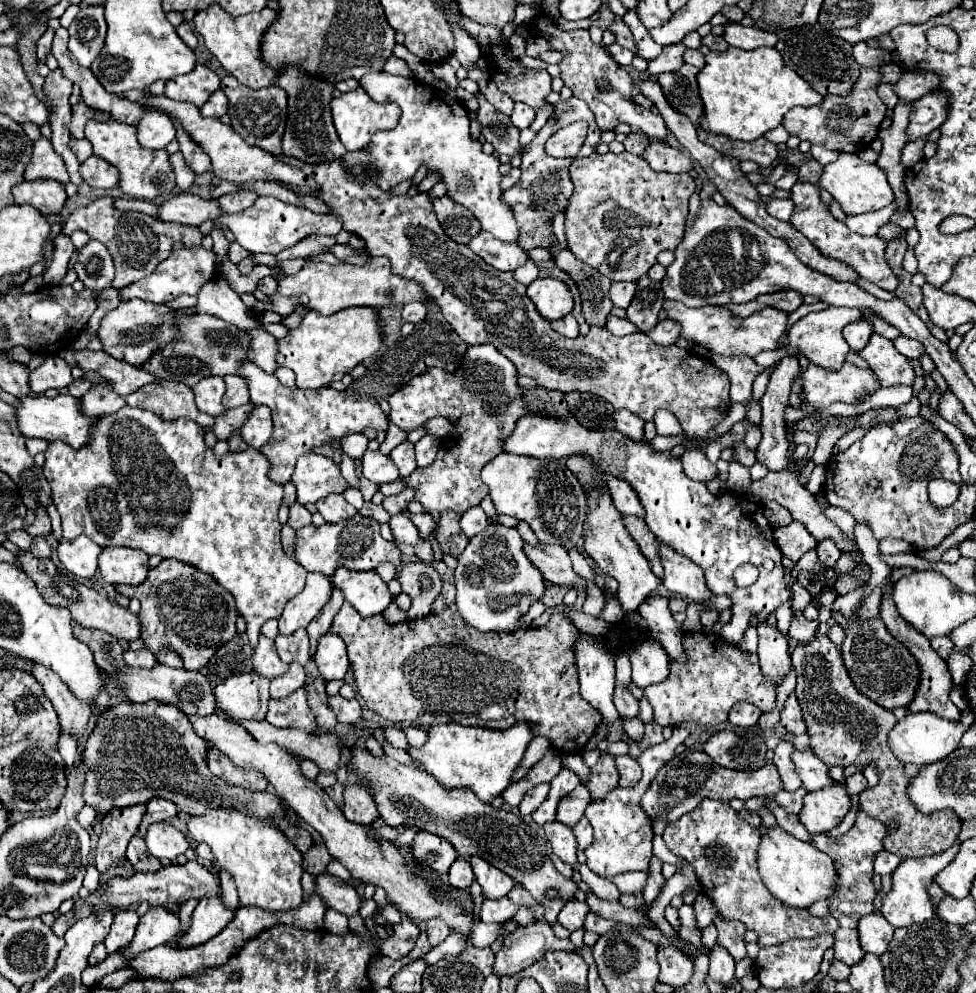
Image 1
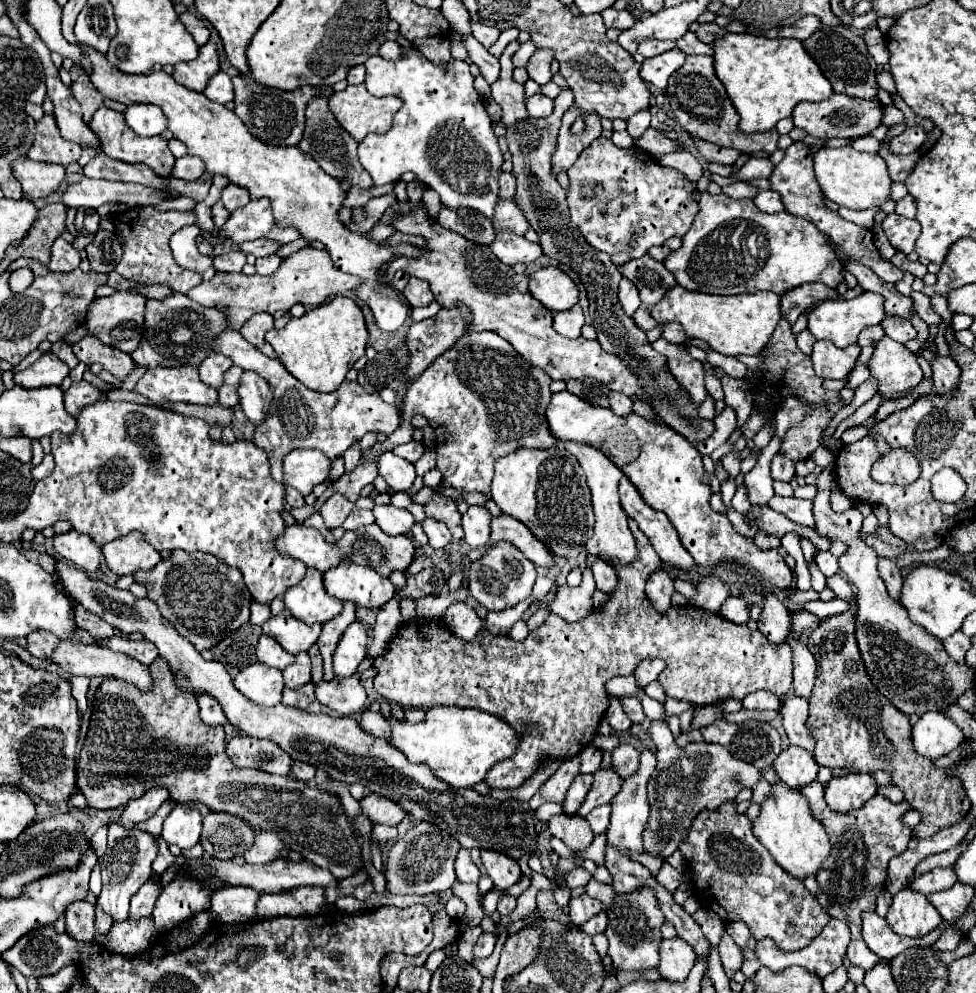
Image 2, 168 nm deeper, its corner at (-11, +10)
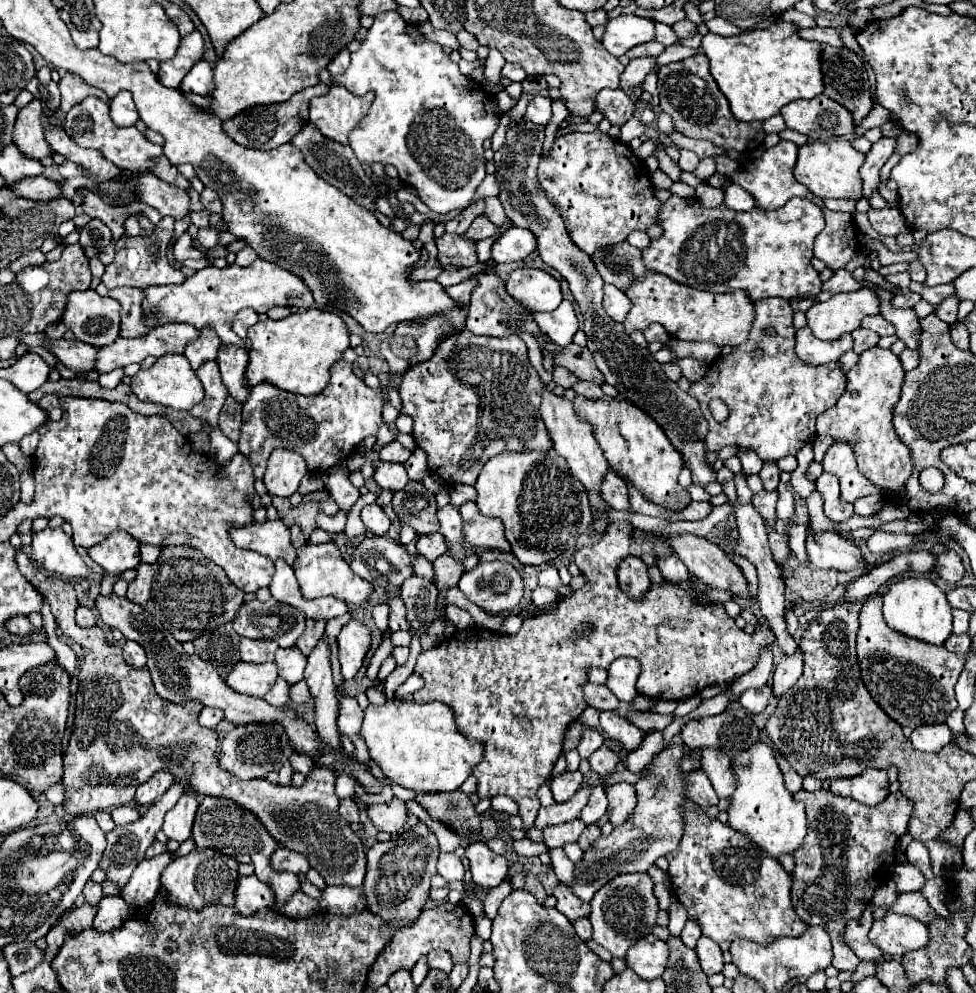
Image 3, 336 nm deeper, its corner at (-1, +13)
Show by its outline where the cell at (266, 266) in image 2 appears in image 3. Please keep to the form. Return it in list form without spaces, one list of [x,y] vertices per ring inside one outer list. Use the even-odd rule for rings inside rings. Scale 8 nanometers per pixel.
[[[244,247],[244,249],[240,249],[238,253],[236,253],[236,263],[240,265],[240,267],[246,267],[246,265],[250,265],[252,261],[256,261],[258,259],[258,255],[250,249],[250,247]]]

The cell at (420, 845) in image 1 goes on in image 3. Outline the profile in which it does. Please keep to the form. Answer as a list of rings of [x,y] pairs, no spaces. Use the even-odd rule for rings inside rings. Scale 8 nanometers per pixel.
[[[424,823],[410,827],[392,841],[370,847],[366,853],[368,869],[364,879],[366,909],[382,921],[404,921],[406,925],[414,925],[422,907],[430,899],[430,879],[436,873],[438,853],[438,841]]]

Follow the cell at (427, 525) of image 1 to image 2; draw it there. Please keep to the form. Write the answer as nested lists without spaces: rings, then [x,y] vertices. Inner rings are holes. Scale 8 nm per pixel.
[[[426,516],[424,518],[422,528],[424,528],[424,532],[428,536],[428,544],[432,548],[446,548],[450,544],[450,540],[452,540],[446,524],[440,522],[440,520],[434,520],[432,516]]]

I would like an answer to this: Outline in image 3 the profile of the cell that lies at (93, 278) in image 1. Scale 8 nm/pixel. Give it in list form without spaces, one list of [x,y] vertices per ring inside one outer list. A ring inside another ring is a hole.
[[[90,219],[90,223],[80,229],[80,245],[86,257],[96,257],[110,241],[112,233],[100,219]]]

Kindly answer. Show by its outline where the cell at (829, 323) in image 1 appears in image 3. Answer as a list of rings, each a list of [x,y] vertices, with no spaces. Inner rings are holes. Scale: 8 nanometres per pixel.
[[[870,287],[836,293],[824,303],[816,303],[808,309],[808,327],[812,333],[824,341],[838,339],[842,333],[852,333],[860,327],[862,317],[878,315],[880,299]]]

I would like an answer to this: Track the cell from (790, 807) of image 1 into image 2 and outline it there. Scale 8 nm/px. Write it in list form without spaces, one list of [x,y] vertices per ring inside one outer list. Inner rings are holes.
[[[818,780],[802,786],[800,794],[808,800],[812,816],[824,826],[832,844],[832,852],[824,868],[820,868],[820,872],[816,874],[818,880],[816,900],[824,906],[824,910],[830,916],[840,918],[850,926],[852,942],[848,960],[856,966],[862,966],[864,970],[870,970],[874,964],[880,962],[880,958],[874,952],[870,952],[862,940],[860,932],[862,912],[876,908],[876,896],[884,888],[890,858],[904,852],[910,842],[910,828],[900,822],[900,816],[912,806],[906,802],[894,804],[886,796],[876,794],[862,808],[852,810],[850,814],[838,814],[832,812],[824,802],[824,786]]]

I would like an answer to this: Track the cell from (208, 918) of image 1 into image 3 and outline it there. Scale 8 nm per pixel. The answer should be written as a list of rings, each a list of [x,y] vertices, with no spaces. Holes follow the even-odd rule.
[[[256,875],[240,877],[236,889],[236,909],[240,915],[250,915],[260,909],[266,909],[274,903],[274,891],[270,885],[262,883]]]

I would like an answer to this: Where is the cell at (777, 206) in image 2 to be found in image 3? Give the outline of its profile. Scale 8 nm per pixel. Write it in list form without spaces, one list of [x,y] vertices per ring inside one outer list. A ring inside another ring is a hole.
[[[728,183],[724,187],[724,205],[728,209],[734,209],[734,211],[746,211],[750,207],[756,207],[754,199],[750,199],[750,195],[742,187],[738,187],[734,183]]]

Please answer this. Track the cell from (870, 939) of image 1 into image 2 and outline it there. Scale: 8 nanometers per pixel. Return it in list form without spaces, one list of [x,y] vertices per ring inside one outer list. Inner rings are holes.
[[[864,912],[864,916],[862,916],[862,938],[868,944],[868,948],[884,960],[892,960],[894,956],[904,952],[904,948],[914,944],[912,938],[896,934],[888,926],[886,918],[878,916],[876,912]]]

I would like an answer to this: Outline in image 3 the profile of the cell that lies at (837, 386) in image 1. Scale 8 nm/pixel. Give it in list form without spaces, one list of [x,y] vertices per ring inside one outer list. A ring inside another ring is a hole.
[[[808,327],[796,331],[796,355],[806,365],[824,365],[838,361],[848,349],[852,349],[852,335],[848,333],[834,341],[822,341],[814,337],[814,333]]]

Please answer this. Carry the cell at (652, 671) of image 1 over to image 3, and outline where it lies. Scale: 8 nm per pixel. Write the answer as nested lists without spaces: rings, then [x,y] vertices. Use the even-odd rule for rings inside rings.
[[[620,657],[616,659],[608,669],[606,687],[616,695],[618,701],[632,701],[636,693],[636,679],[640,673],[638,661],[632,657]]]

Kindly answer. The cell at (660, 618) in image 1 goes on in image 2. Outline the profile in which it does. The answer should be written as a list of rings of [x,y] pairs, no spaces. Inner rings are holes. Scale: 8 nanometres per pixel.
[[[654,572],[646,582],[646,596],[652,606],[664,614],[670,608],[670,598],[674,594],[674,582],[666,572]]]

